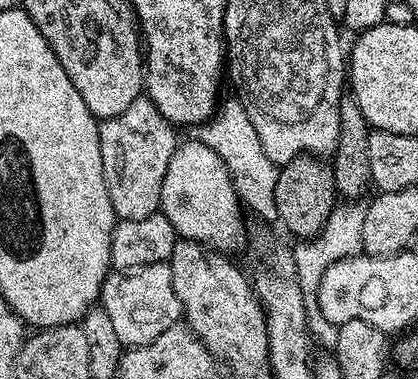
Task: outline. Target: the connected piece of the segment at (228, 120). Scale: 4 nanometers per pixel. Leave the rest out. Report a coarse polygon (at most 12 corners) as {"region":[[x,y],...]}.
{"region":[[230,98],[200,125],[237,195],[265,220],[278,215],[279,168],[247,110]]}

